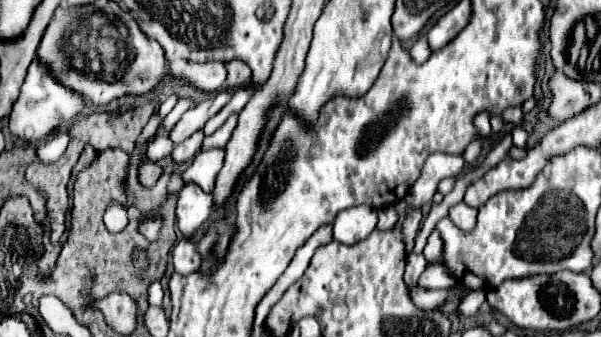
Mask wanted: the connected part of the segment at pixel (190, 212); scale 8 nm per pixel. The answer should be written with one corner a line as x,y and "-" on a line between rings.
185,184
177,202
177,228
189,240
211,218
213,196
197,184

